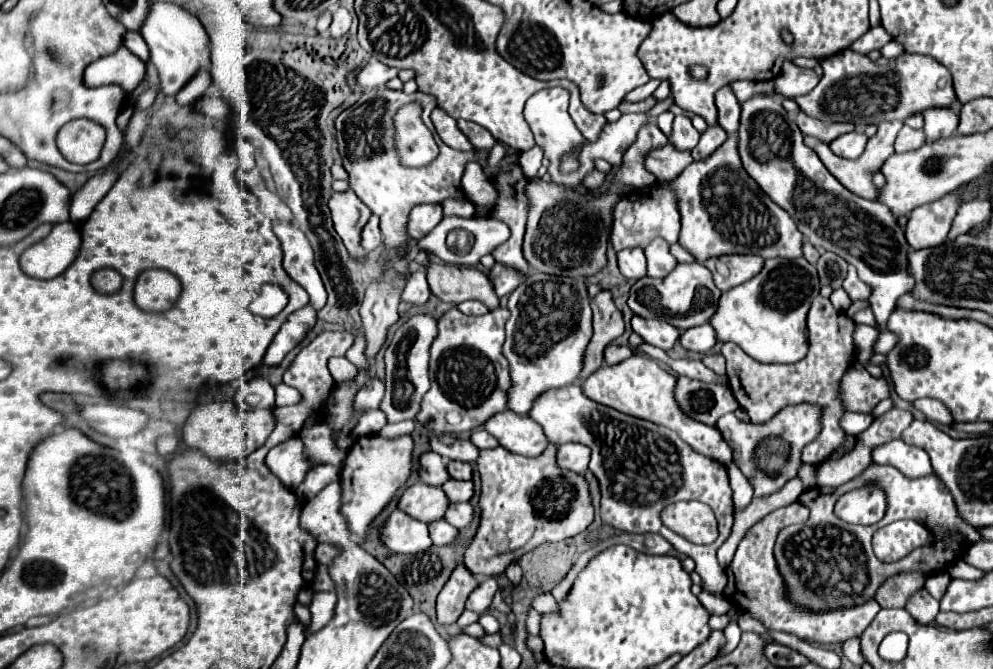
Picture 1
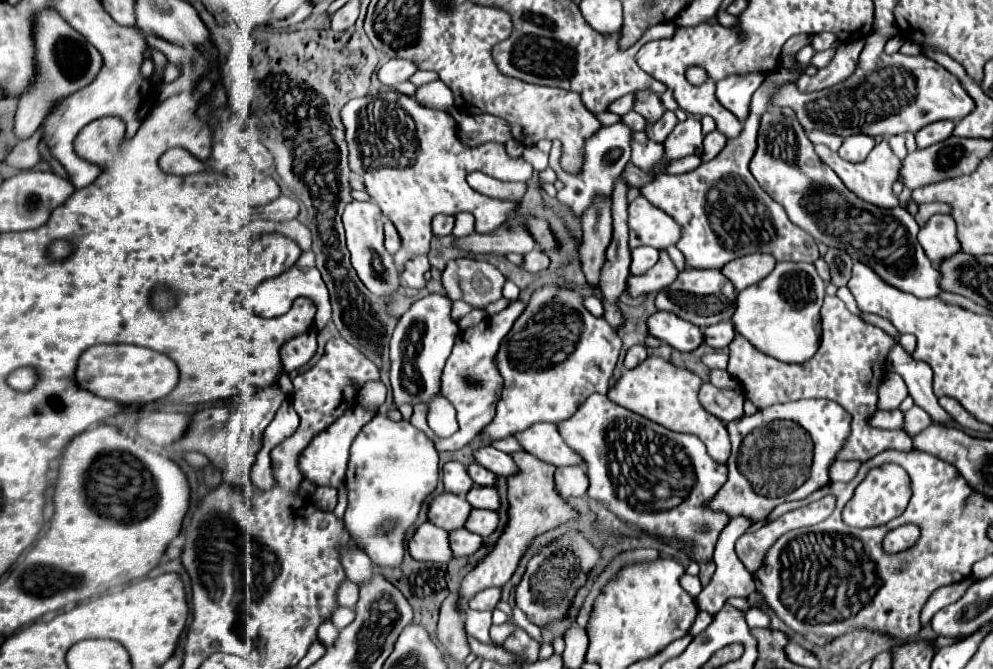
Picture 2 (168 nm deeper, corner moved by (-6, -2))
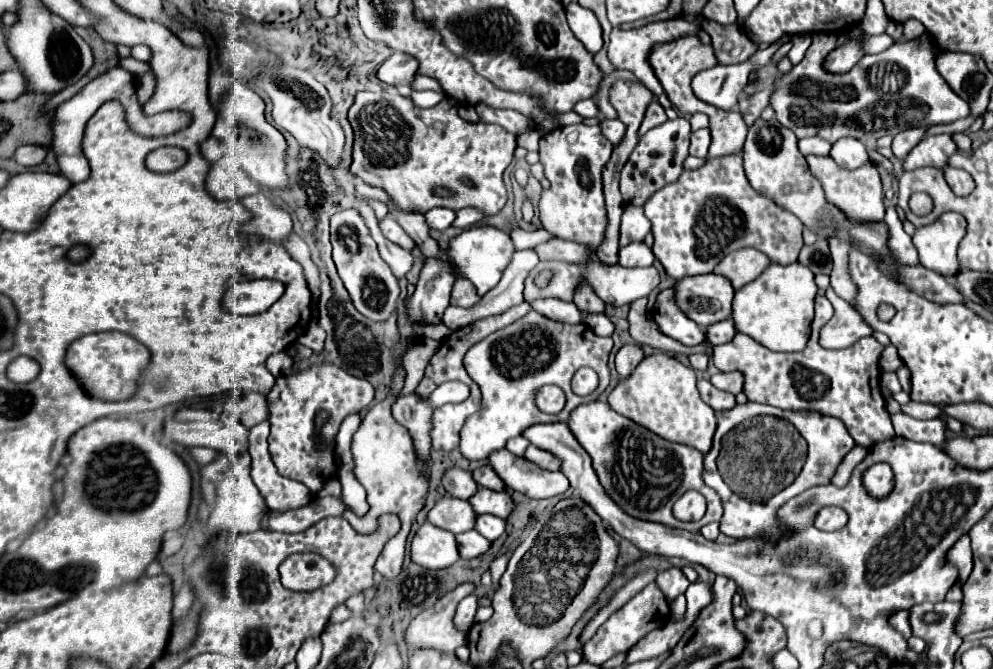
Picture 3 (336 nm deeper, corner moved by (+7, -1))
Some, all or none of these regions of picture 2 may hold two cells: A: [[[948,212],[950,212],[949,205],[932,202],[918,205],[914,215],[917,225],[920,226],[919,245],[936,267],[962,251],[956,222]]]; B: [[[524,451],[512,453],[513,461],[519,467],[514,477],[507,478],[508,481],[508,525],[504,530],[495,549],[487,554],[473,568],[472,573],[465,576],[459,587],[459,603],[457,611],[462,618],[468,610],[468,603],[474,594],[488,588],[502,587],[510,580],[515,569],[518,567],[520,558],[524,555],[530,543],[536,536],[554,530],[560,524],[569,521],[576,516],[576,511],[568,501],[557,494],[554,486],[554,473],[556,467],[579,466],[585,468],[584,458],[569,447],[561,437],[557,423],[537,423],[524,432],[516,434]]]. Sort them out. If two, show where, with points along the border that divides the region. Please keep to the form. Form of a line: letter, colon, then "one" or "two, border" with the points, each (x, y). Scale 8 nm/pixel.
A: two, border (947, 213), (934, 213), (920, 227)
B: two, border (524, 451), (535, 454), (555, 467)

